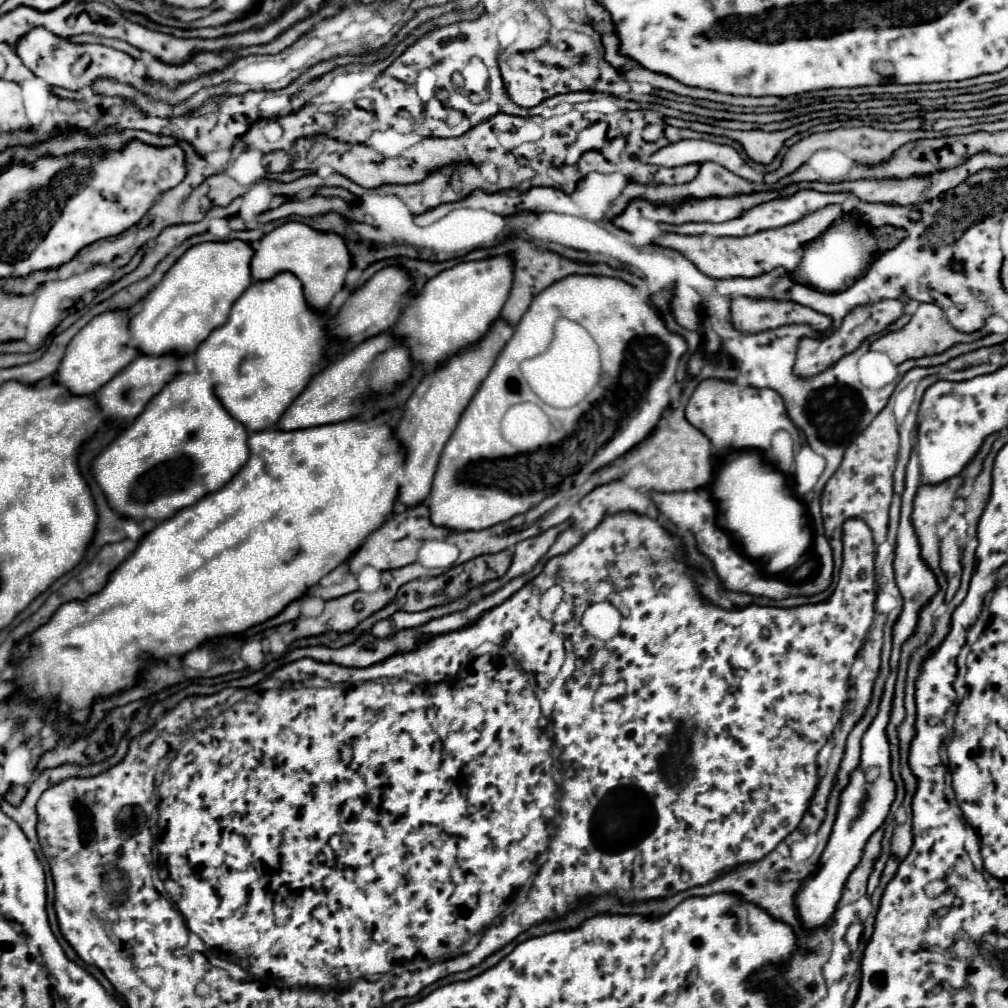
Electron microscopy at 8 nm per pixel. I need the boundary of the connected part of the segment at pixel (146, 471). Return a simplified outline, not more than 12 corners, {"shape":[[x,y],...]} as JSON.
{"shape":[[178,374],[92,462],[108,506],[166,520],[248,460],[212,380]]}

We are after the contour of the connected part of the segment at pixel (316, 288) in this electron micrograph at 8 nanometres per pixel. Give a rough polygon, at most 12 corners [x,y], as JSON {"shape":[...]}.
{"shape":[[286,222],[262,236],[254,280],[292,272],[328,310],[350,252],[338,234]]}

